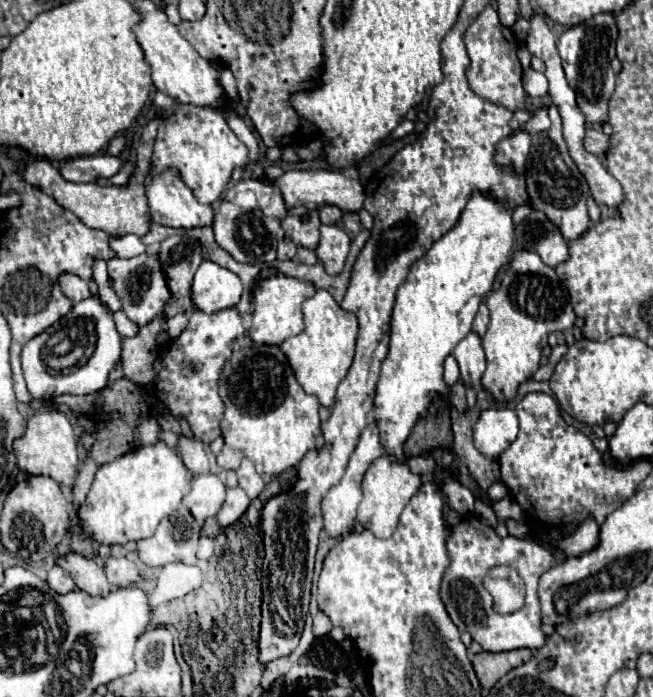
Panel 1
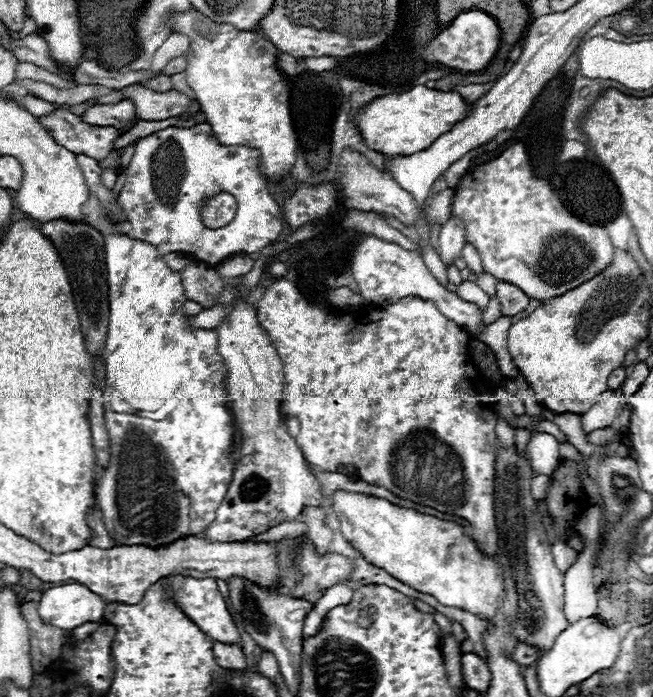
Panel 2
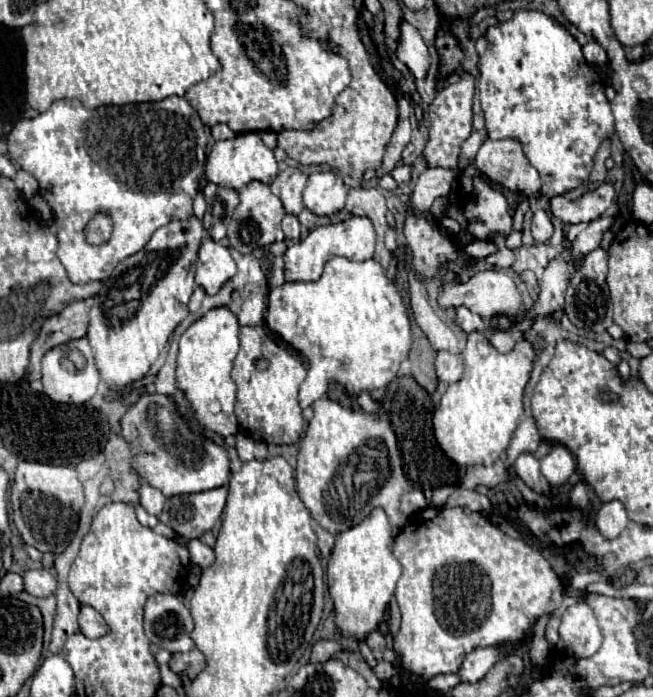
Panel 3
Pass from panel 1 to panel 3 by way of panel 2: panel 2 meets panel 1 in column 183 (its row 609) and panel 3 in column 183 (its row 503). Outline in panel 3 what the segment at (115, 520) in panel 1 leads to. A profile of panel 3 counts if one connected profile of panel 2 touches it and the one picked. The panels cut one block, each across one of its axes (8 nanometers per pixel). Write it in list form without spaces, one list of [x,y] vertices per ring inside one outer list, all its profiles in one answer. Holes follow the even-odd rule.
[[[218,306],[208,310],[180,336],[176,384],[182,388],[196,410],[196,418],[210,430],[226,436],[238,432],[238,420],[234,416],[236,384],[230,376],[232,362],[240,346],[240,324],[238,318],[226,308]]]

